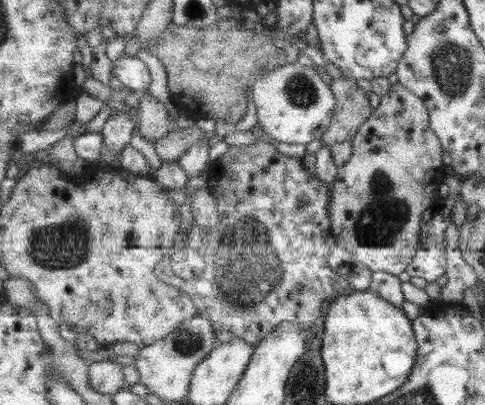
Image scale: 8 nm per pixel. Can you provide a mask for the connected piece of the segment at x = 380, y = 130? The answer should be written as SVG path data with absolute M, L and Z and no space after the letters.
M397 81L389 93L381 97L378 108L359 128L351 143L351 159L339 167L337 179L330 186L335 244L350 251L371 271L401 275L420 248L422 225L425 218L432 214L437 200L433 193L446 179L445 173L439 173L443 169L443 145L433 131L428 106L413 90Z

